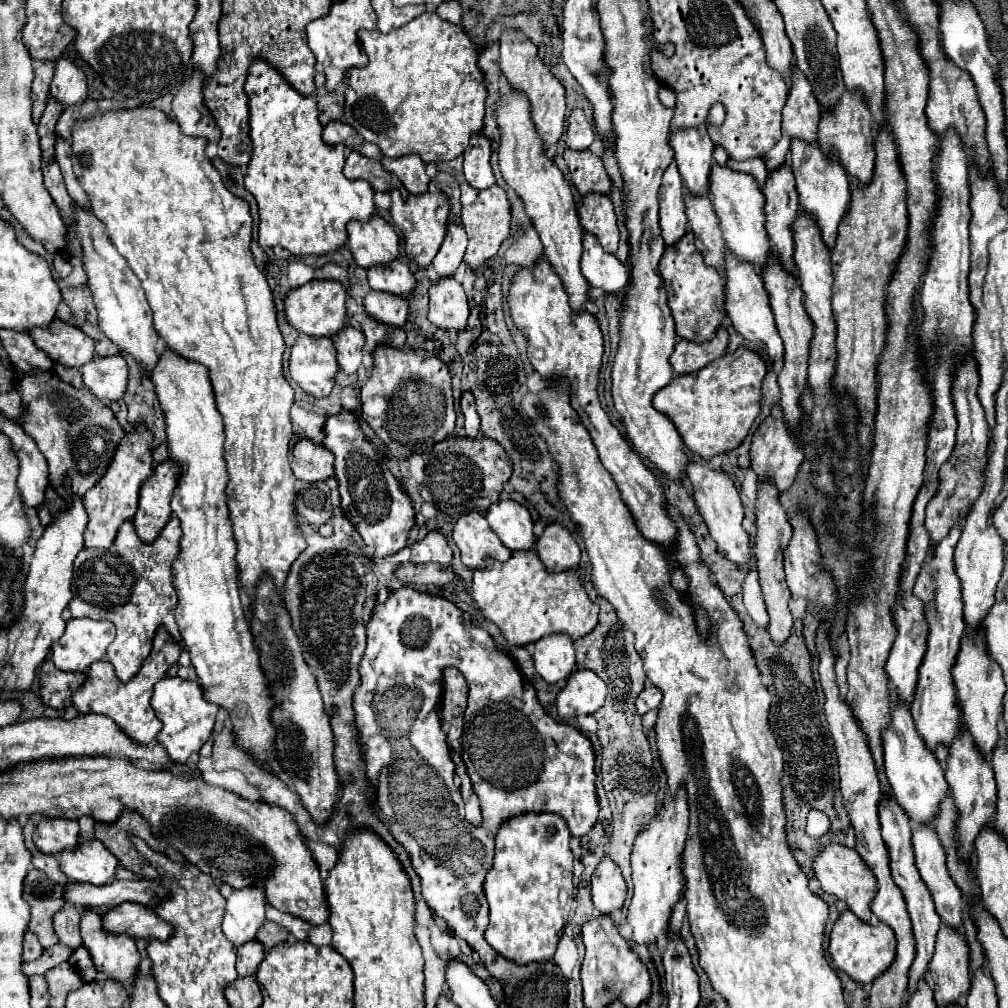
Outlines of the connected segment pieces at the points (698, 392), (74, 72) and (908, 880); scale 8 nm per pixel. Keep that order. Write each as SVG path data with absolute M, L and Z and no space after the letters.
M738 347L734 353L712 361L710 365L706 365L700 371L694 371L688 375L676 375L670 381L670 385L666 385L664 389L660 389L660 393L656 393L654 407L660 413L664 413L666 417L670 417L670 421L678 429L678 433L690 453L694 453L696 457L702 457L702 459L712 459L714 455L736 449L748 435L754 419L760 413L760 385L762 385L764 375L766 375L764 359L756 351Z
M60 59L56 63L56 73L52 79L50 95L56 101L60 101L64 107L86 101L88 87L86 87L86 77L84 77L82 69L78 69L72 61Z
M882 795L880 799L880 807L878 807L878 817L880 817L880 827L882 827L882 837L884 837L884 843L888 847L888 853L890 853L890 869L892 869L892 877L894 877L894 883L900 887L904 899L906 899L906 905L908 905L908 913L910 913L910 919L912 919L912 929L914 929L914 937L916 937L916 959L910 967L910 985L908 985L908 995L914 993L916 989L916 983L920 979L924 979L926 975L926 967L932 959L932 953L934 953L934 939L936 939L936 933L940 929L940 917L934 909L934 901L932 901L932 895L928 891L928 887L924 885L918 869L916 869L916 863L914 863L914 851L912 851L912 825L910 825L910 819L908 815L904 813L904 809L900 809L900 805L896 803L894 797L886 797Z

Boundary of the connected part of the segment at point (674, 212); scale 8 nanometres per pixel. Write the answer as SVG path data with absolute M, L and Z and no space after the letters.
M672 161L660 185L660 227L666 245L674 245L686 233L684 213L684 187L676 163Z

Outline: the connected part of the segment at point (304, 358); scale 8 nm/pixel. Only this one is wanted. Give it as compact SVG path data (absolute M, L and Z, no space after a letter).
M300 335L290 355L290 377L314 397L328 397L338 371L336 349L328 337Z

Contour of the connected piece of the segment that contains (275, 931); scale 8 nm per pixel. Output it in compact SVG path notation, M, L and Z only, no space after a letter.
M266 921L266 923L264 923L264 929L260 929L260 933L258 933L256 939L264 945L266 951L270 951L274 945L286 943L286 939L288 939L288 931L286 931L284 927L276 925L276 923Z

